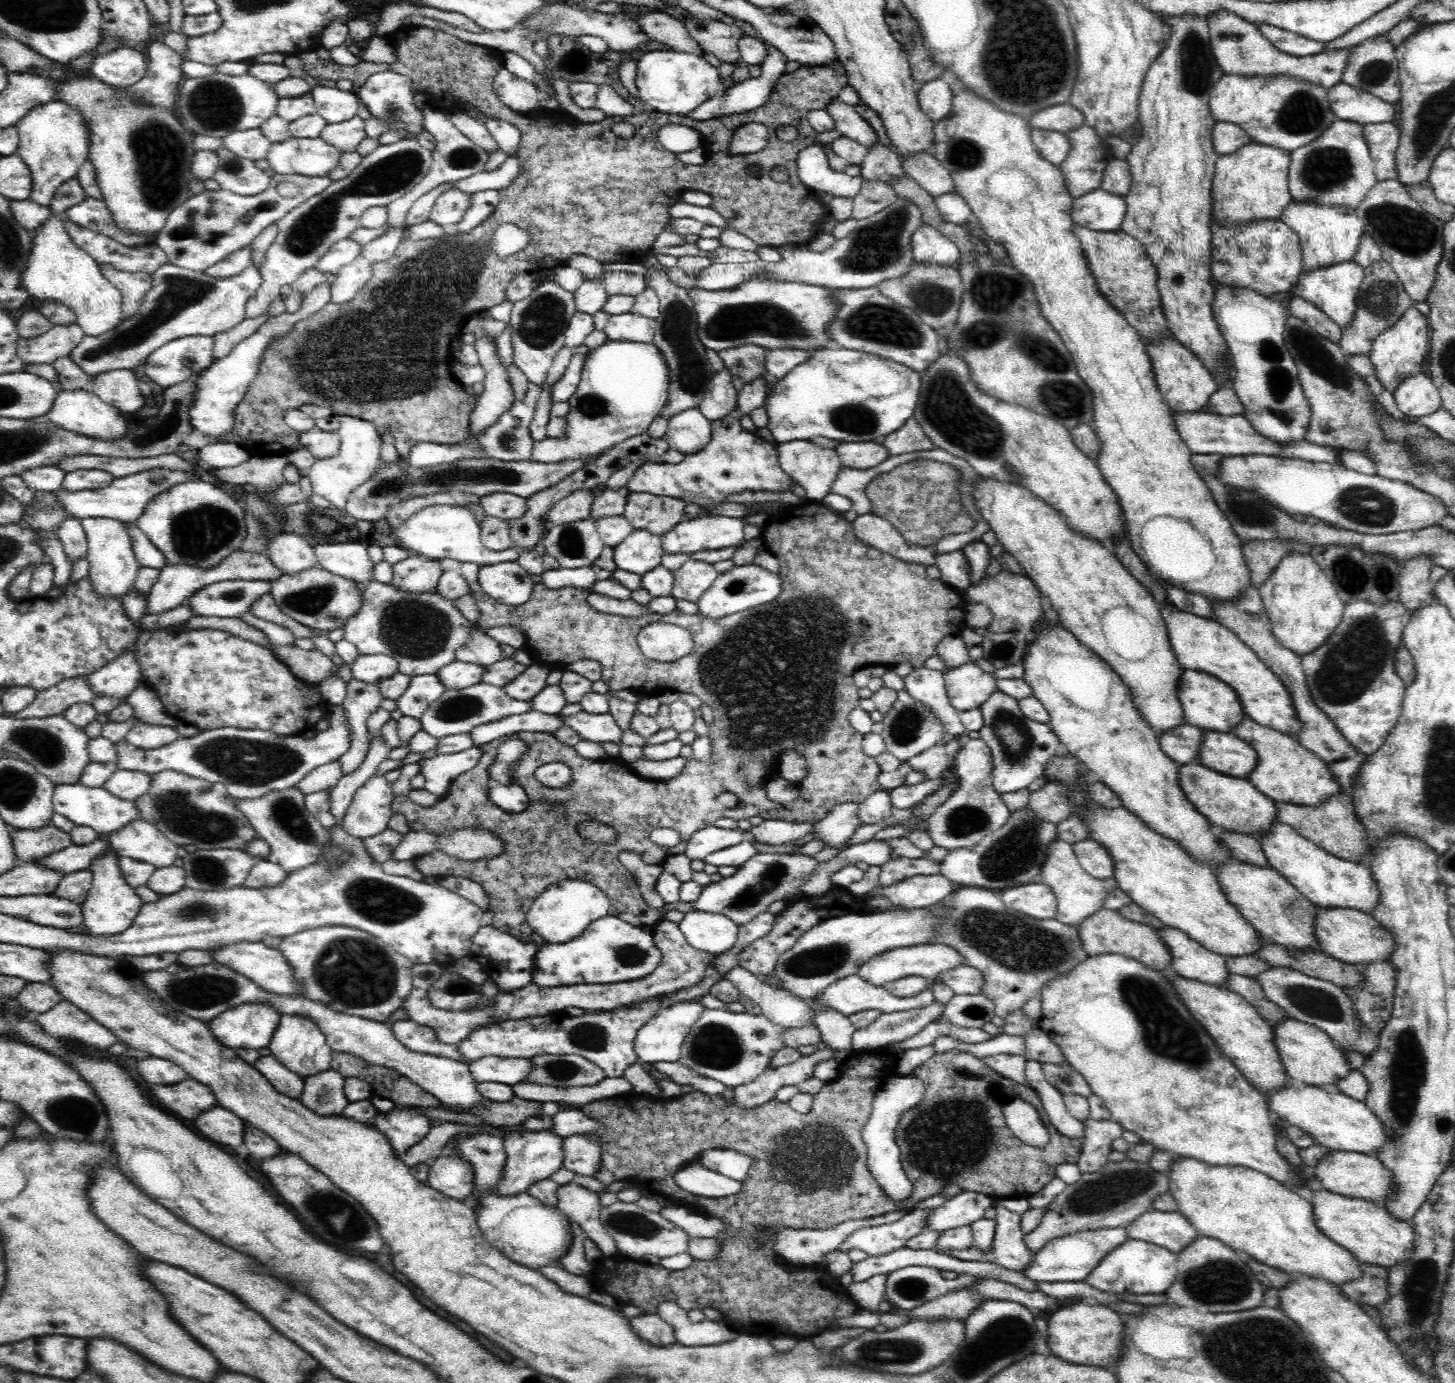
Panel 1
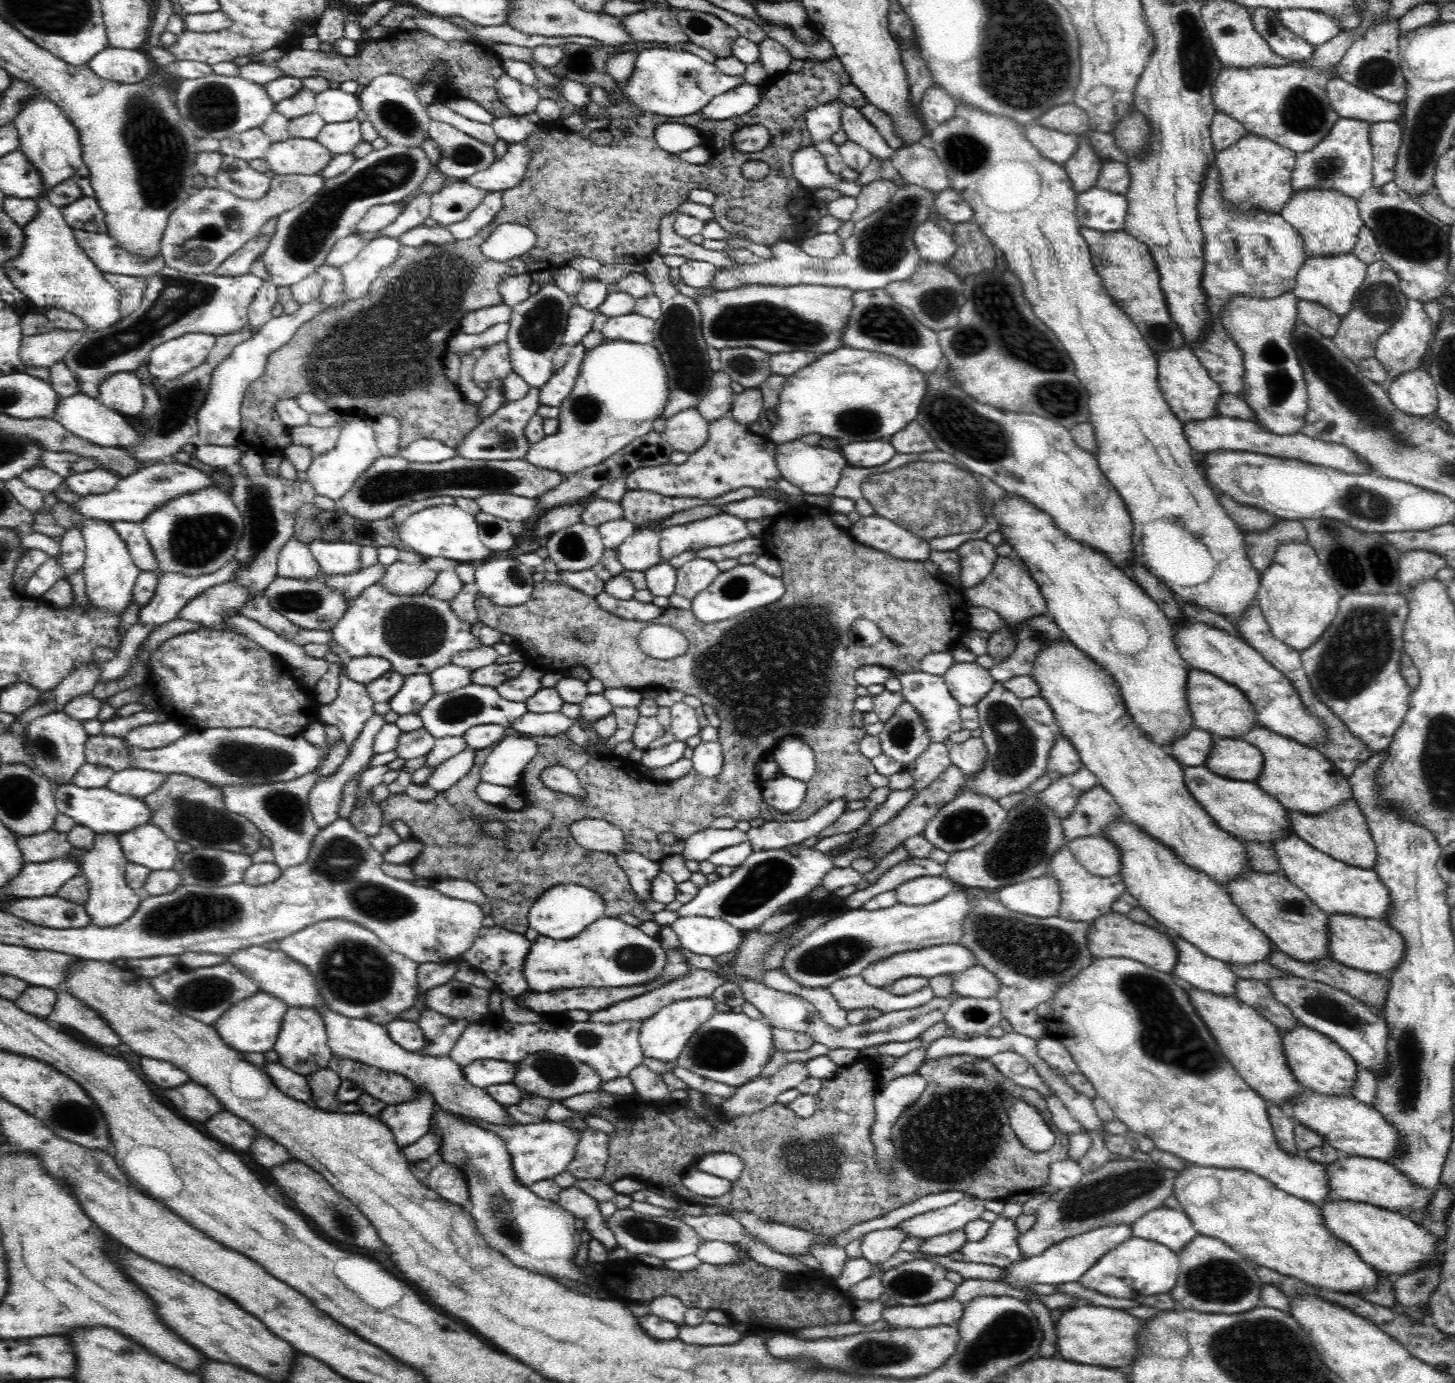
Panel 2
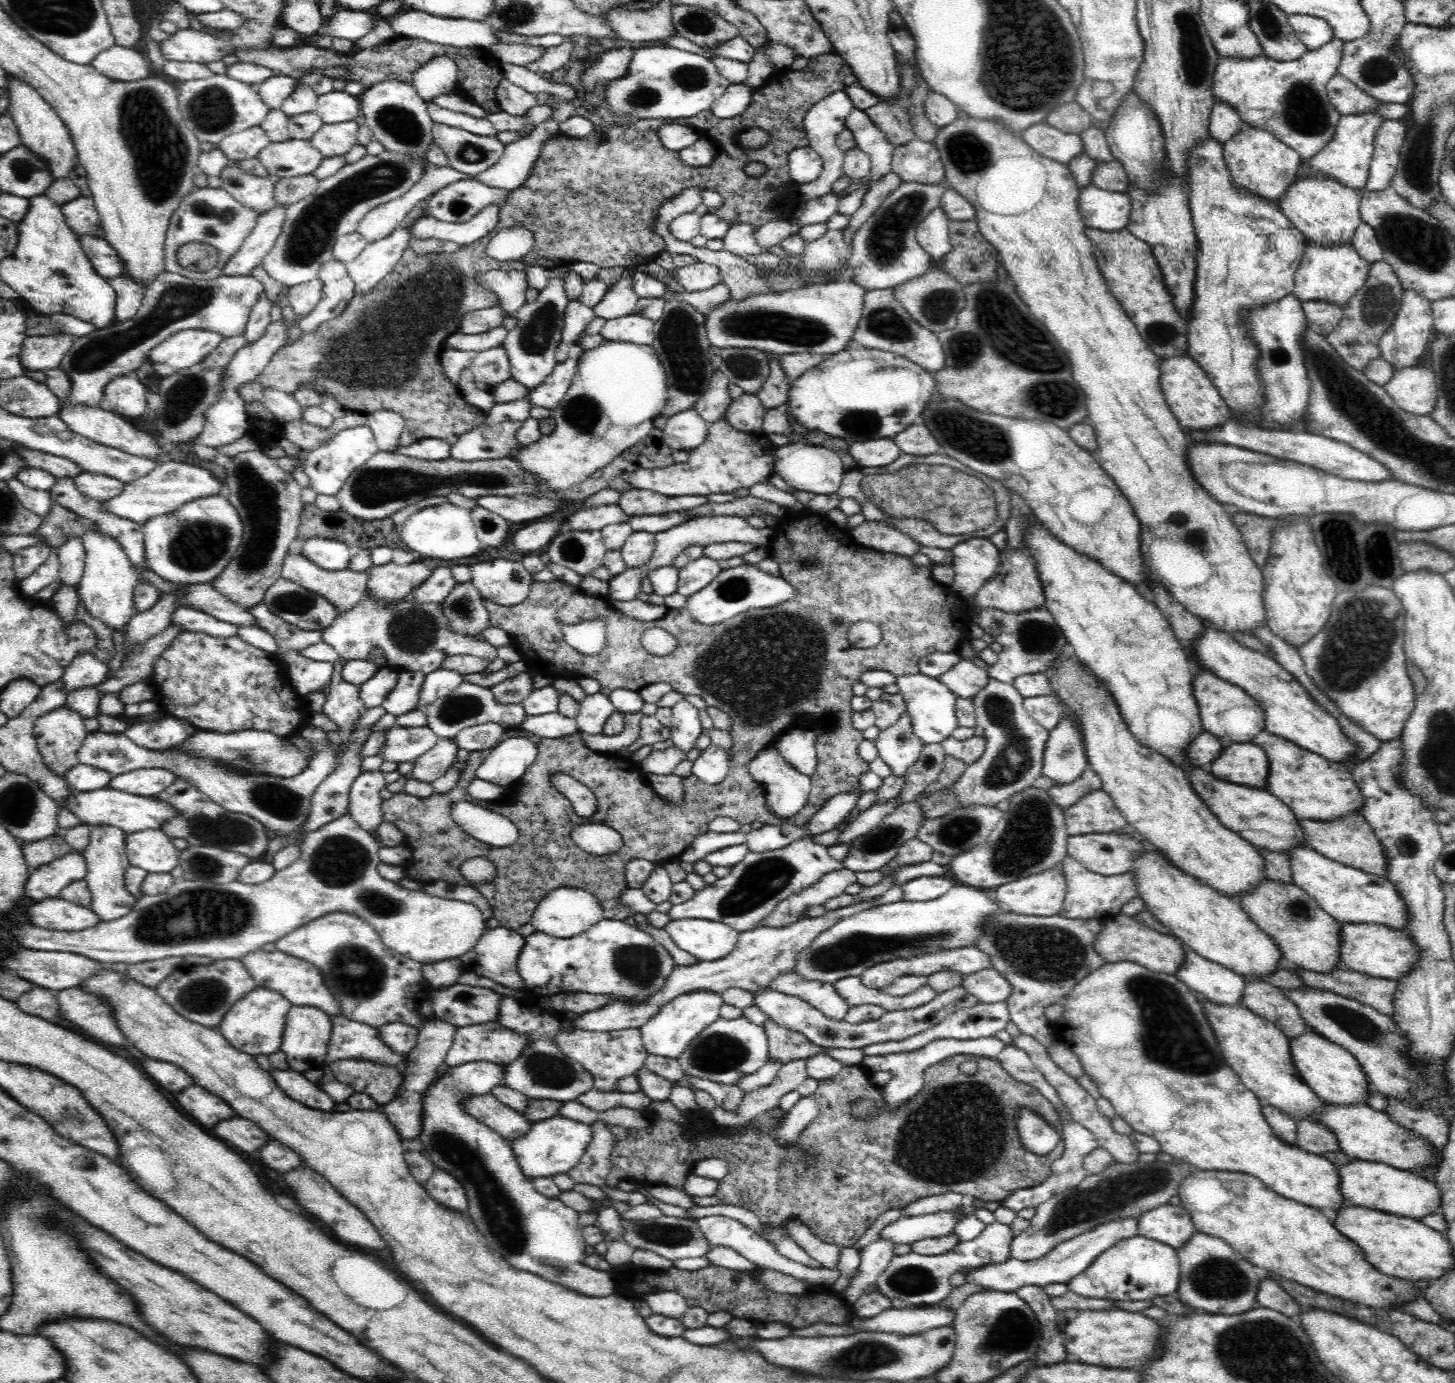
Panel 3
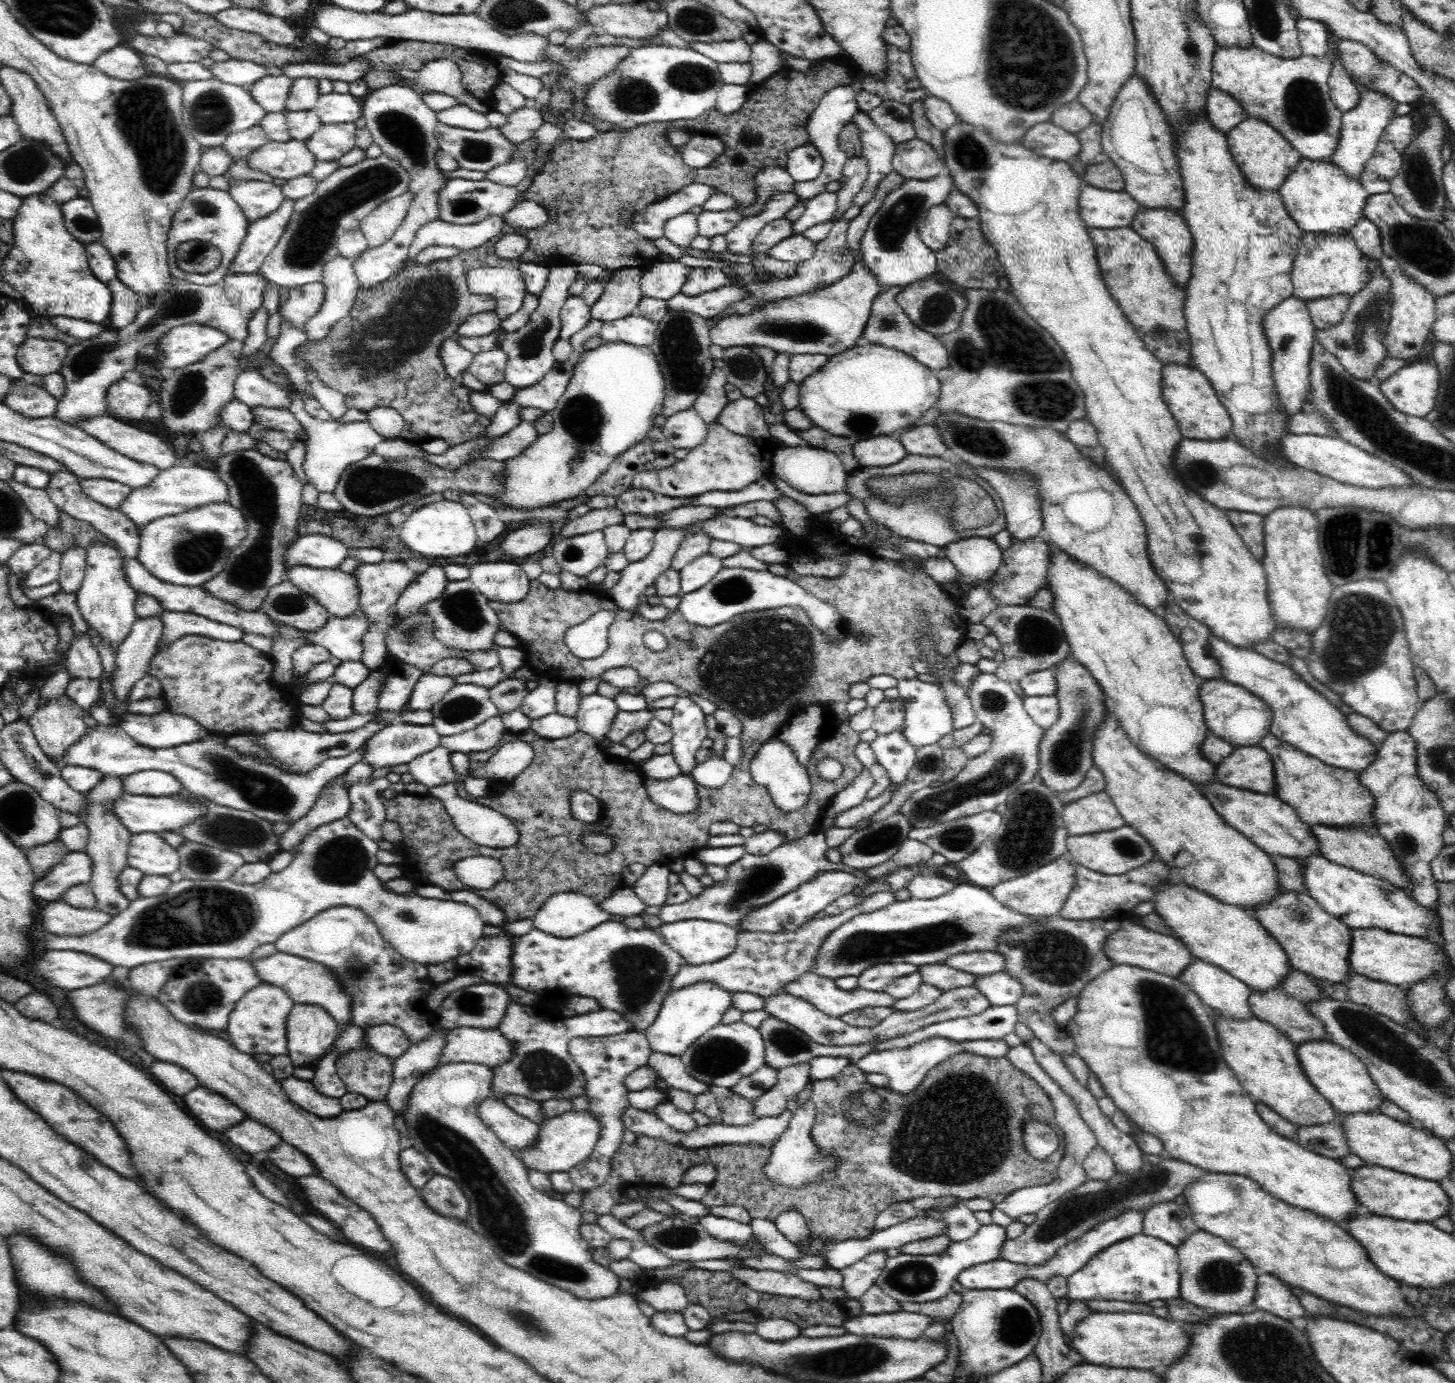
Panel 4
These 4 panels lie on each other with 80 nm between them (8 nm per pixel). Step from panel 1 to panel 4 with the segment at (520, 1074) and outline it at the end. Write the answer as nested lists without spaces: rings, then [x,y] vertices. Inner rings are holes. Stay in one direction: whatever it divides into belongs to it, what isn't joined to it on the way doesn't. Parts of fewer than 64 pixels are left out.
[[[448,1063],[448,1064],[438,1064],[434,1066],[432,1070],[424,1072],[424,1076],[420,1076],[420,1080],[416,1080],[416,1084],[412,1087],[411,1094],[409,1095],[408,1103],[406,1103],[406,1108],[397,1115],[402,1119],[402,1124],[404,1124],[404,1130],[406,1131],[407,1137],[412,1142],[411,1146],[414,1147],[418,1152],[421,1152],[430,1161],[431,1168],[438,1175],[442,1175],[452,1179],[459,1187],[464,1191],[464,1194],[469,1200],[469,1215],[466,1220],[468,1227],[476,1231],[481,1237],[486,1238],[490,1244],[494,1247],[496,1251],[496,1256],[499,1256],[506,1264],[512,1265],[514,1268],[520,1268],[528,1274],[536,1277],[538,1280],[543,1280],[548,1284],[552,1284],[561,1288],[562,1290],[572,1293],[573,1296],[579,1297],[585,1300],[606,1300],[612,1298],[612,1296],[618,1295],[618,1287],[620,1282],[620,1277],[616,1275],[613,1271],[610,1271],[608,1267],[596,1263],[592,1259],[592,1253],[589,1251],[589,1244],[582,1239],[580,1235],[580,1225],[583,1223],[582,1215],[583,1212],[579,1208],[574,1208],[570,1206],[567,1202],[562,1199],[550,1199],[546,1195],[540,1193],[536,1190],[528,1180],[527,1168],[521,1161],[520,1157],[512,1153],[510,1149],[506,1148],[506,1145],[500,1142],[500,1139],[482,1122],[479,1117],[479,1106],[480,1103],[484,1102],[486,1098],[491,1097],[490,1084],[492,1084],[492,1071],[490,1067],[486,1067],[483,1064],[474,1063]]]

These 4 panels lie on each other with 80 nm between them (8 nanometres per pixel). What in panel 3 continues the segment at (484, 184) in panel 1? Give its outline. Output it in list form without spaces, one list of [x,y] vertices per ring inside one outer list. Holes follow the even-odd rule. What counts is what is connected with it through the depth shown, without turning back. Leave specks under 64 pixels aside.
[[[545,120],[522,140],[506,145],[502,158],[488,170],[479,172],[475,179],[492,188],[516,190],[528,178],[530,164],[539,156],[544,143],[560,134],[556,121]]]

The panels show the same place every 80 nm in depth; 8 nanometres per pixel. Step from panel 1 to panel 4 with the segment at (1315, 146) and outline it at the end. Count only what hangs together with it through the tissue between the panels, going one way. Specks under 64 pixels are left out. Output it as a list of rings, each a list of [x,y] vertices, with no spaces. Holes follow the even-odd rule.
[[[1351,78],[1358,89],[1358,104],[1343,113],[1341,125],[1340,144],[1329,158],[1329,162],[1339,166],[1348,176],[1359,180],[1366,160],[1372,156],[1380,143],[1380,138],[1388,123],[1396,116],[1395,112],[1399,102],[1391,96],[1386,96],[1377,91],[1373,86],[1362,84],[1357,78]]]

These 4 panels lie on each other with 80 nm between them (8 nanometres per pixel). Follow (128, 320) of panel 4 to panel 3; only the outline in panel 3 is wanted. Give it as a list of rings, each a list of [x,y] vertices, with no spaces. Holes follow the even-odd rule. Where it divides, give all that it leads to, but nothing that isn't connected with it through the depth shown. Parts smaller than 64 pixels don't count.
[[[126,275],[107,280],[116,293],[114,318],[119,323],[130,320],[140,308],[146,287],[136,285]]]

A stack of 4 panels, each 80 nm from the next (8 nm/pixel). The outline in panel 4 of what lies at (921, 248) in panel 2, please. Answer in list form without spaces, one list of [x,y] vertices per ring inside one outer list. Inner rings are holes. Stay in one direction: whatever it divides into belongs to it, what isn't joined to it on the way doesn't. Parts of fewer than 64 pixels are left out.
[[[946,204],[932,207],[923,221],[918,223],[921,241],[935,252],[942,250],[948,242],[949,232],[955,214]]]

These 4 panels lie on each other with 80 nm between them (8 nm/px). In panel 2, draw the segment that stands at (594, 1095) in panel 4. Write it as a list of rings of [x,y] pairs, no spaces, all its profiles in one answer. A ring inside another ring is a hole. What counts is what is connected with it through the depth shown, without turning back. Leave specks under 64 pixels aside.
[[[494,1017],[478,1023],[470,1023],[448,1057],[459,1067],[468,1066],[475,1060],[492,1059],[509,1063],[518,1063],[530,1052],[555,1052],[569,1056],[584,1063],[600,1079],[600,1086],[605,1082],[629,1076],[630,1071],[643,1064],[645,1056],[639,1043],[642,1021],[626,1021],[618,1024],[574,1022],[558,1024],[554,1020],[548,1026],[545,1023],[520,1025]],[[586,1129],[579,1138],[575,1159],[569,1164],[568,1170],[576,1180],[601,1180],[606,1170],[609,1134]]]

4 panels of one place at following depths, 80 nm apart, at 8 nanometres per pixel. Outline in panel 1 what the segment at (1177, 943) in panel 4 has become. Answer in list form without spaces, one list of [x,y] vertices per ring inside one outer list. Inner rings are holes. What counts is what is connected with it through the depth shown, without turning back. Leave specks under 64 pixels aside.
[[[1102,907],[1096,914],[1089,916],[1079,924],[1079,937],[1088,957],[1120,954],[1158,971],[1172,966],[1172,955],[1159,937],[1158,931],[1147,924],[1140,924],[1124,918],[1119,911]]]

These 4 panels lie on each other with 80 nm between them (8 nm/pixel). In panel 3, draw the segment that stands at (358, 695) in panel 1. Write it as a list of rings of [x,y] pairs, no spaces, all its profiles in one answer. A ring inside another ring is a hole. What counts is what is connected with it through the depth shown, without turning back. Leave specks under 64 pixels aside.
[[[335,661],[323,712],[332,722],[336,722],[341,731],[350,733],[348,728],[352,728],[352,724],[366,712],[366,708],[358,697],[358,687],[342,680],[340,670],[342,666]]]

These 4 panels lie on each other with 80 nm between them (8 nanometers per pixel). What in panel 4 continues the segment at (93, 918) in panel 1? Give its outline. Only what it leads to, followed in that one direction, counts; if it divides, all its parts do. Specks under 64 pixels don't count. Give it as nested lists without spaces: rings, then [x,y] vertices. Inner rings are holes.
[[[103,775],[92,790],[86,792],[85,811],[82,821],[89,831],[88,846],[86,853],[92,859],[93,869],[92,878],[89,886],[94,891],[97,900],[97,909],[106,914],[116,916],[122,910],[128,908],[128,899],[120,893],[117,886],[117,877],[124,866],[127,865],[127,853],[132,839],[132,833],[122,824],[122,821],[116,817],[115,812],[111,810],[116,799],[119,799],[125,792],[123,780],[120,776]]]

